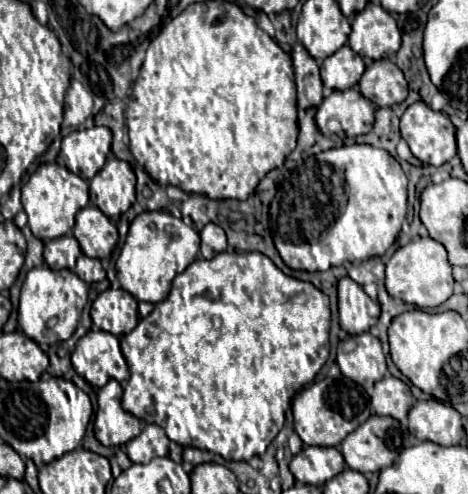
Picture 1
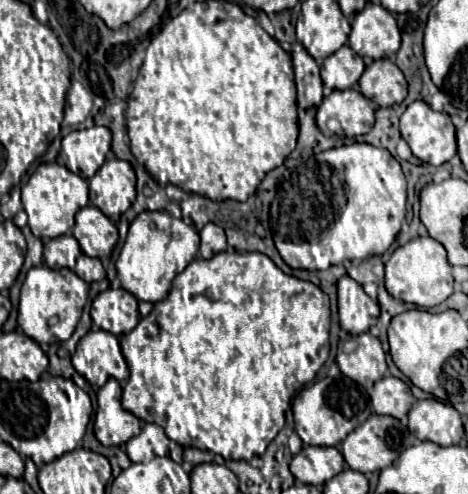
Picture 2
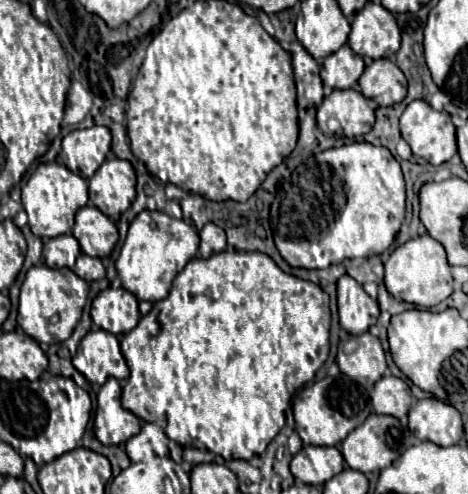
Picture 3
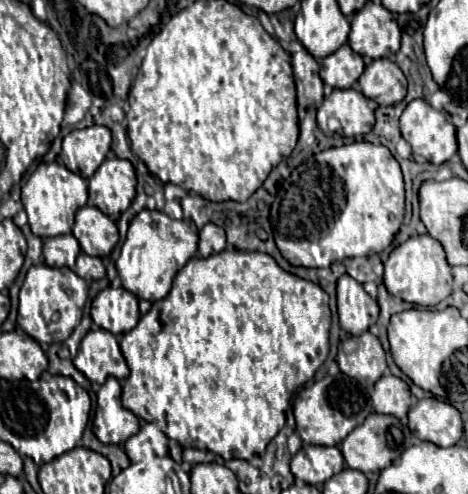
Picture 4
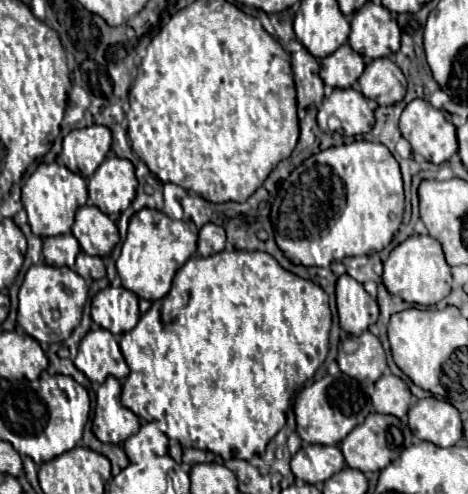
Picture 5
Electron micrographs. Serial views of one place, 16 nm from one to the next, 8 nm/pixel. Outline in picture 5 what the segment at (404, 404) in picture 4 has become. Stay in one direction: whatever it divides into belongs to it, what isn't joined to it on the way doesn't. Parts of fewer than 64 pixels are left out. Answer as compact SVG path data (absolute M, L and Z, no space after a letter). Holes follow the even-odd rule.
M384 374L376 382L376 388L372 394L372 406L376 412L402 418L406 416L410 404L412 404L412 392L402 378L394 374Z

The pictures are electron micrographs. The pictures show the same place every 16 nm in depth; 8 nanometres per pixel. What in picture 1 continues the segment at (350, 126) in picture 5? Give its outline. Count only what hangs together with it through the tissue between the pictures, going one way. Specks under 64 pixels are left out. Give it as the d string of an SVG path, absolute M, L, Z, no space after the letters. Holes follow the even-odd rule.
M354 88L334 90L316 112L316 124L322 134L336 135L336 120L342 124L346 136L360 136L374 126L374 106Z

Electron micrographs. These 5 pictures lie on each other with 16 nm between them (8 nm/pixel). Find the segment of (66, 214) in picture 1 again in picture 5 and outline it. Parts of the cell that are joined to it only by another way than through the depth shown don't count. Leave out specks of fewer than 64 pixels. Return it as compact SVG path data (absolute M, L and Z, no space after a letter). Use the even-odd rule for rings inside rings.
M56 162L40 164L36 172L28 178L28 182L22 186L22 204L24 210L28 212L28 224L32 232L40 238L68 234L72 230L76 210L84 206L86 200L88 200L86 180L80 174L74 174L66 166L60 166Z

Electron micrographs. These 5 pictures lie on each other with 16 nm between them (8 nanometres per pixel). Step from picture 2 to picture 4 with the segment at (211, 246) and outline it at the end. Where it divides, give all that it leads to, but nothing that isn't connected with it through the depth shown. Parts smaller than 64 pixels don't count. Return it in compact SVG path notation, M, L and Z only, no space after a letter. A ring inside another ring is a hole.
M206 224L200 230L200 244L198 244L198 252L202 258L208 258L216 252L222 252L226 248L226 234L220 226L216 224Z

